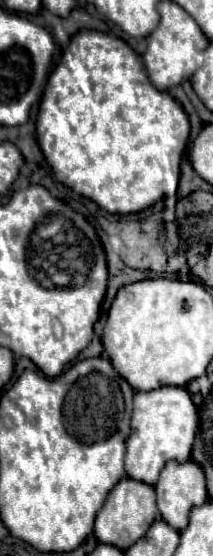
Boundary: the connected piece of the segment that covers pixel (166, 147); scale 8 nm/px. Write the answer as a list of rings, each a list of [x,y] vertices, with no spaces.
[[[83,30],[77,32],[71,38],[69,48],[65,49],[59,66],[51,72],[49,80],[47,80],[47,88],[43,92],[43,100],[40,101],[39,113],[37,116],[37,142],[45,154],[45,160],[49,162],[49,166],[55,172],[55,178],[69,186],[71,190],[75,190],[77,194],[97,202],[103,210],[111,212],[111,214],[133,214],[133,212],[141,212],[149,206],[153,206],[155,202],[163,200],[168,196],[175,196],[178,188],[180,177],[181,161],[186,154],[189,139],[189,118],[183,112],[183,108],[167,94],[161,90],[155,90],[155,86],[151,86],[145,66],[141,62],[141,56],[135,54],[135,50],[129,48],[129,44],[125,44],[121,38],[111,36],[111,34],[103,34],[97,30]]]

